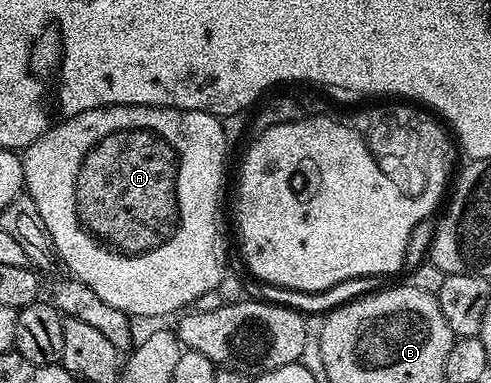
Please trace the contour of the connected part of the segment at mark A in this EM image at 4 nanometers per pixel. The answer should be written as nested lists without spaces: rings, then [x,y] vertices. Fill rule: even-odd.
[[[103,106],[57,122],[41,138],[24,147],[24,190],[37,205],[59,261],[68,265],[72,273],[69,275],[75,281],[89,286],[98,295],[98,300],[106,300],[110,308],[118,308],[118,312],[133,319],[160,318],[163,314],[191,307],[202,292],[210,292],[221,285],[224,278],[224,238],[220,235],[220,185],[224,182],[224,165],[228,162],[228,138],[220,122],[223,121],[217,115],[201,110],[175,110],[169,106]]]

